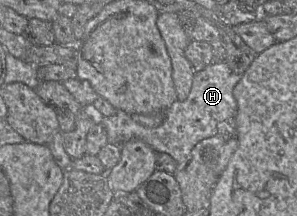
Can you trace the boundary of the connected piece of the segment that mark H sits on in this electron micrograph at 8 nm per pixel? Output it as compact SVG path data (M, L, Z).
M227 63L211 64L196 72L189 97L185 101L176 100L165 111L164 121L156 128L140 125L123 111L98 118L106 129L108 143L122 145L132 139L142 140L154 151L167 153L177 163L181 163L198 142L218 135L217 126L220 122L229 117L236 117L237 101L234 89L241 78L242 75L234 73Z

